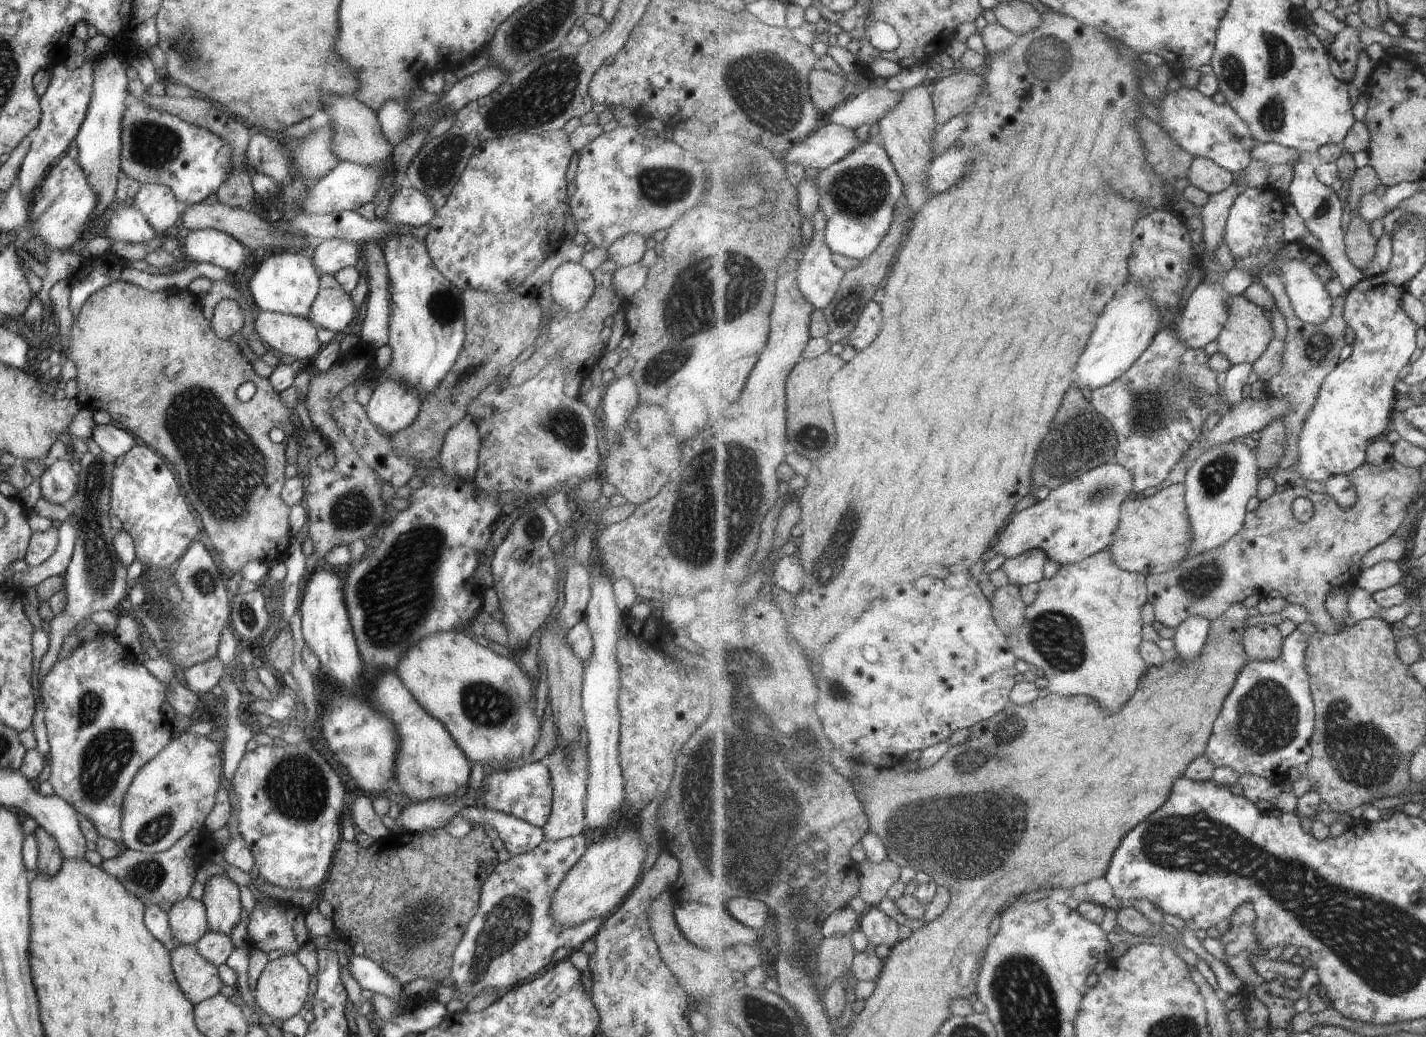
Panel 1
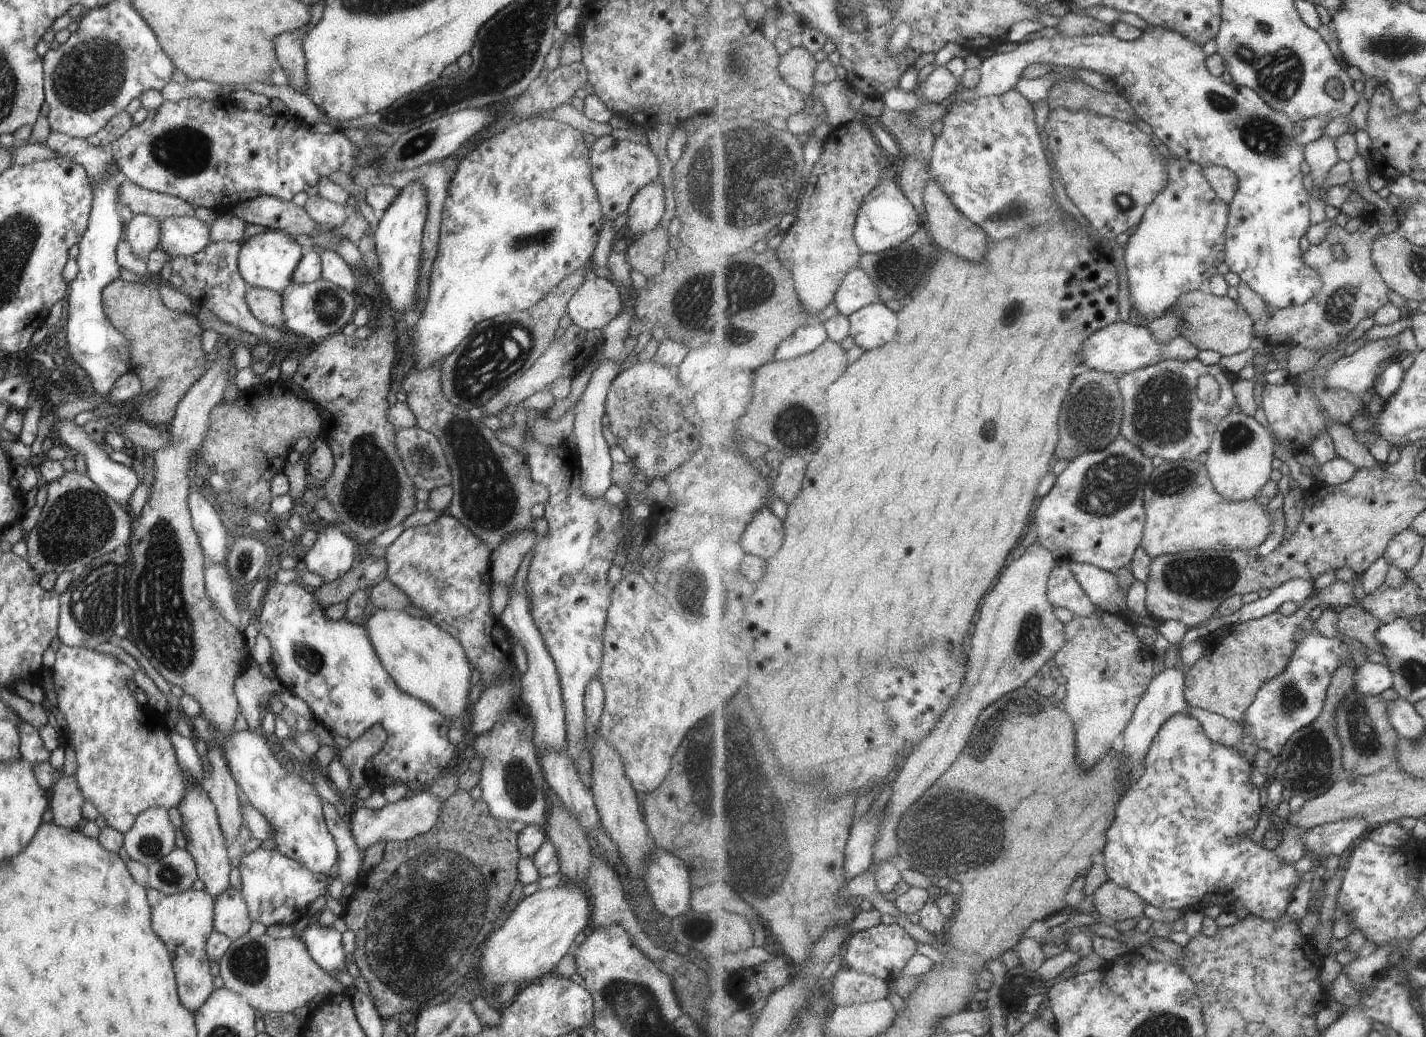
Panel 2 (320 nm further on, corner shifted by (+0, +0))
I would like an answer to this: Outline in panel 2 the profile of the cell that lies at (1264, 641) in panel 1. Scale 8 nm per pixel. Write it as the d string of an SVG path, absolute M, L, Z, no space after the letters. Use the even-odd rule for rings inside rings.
M1301 605L1290 616L1274 612L1211 632L1203 642L1203 658L1190 668L1186 678L1185 692L1189 704L1241 723L1262 684L1285 672L1297 650L1295 632L1303 628L1310 612L1310 605Z

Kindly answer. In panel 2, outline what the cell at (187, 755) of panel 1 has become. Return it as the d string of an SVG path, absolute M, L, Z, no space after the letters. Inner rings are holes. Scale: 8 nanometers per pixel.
M151 807L137 815L131 828L123 833L122 847L131 860L135 860L149 866L152 862L163 858L173 850L174 827L169 823L167 809L161 807Z

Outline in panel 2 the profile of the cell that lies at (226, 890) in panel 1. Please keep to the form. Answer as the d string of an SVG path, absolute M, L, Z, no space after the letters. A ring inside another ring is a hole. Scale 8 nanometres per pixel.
M187 778L184 782L184 791L176 804L176 808L181 817L180 831L186 840L184 849L193 859L196 878L203 882L204 891L215 898L229 886L229 871L232 869L234 861L231 861L225 853L225 840L218 825L215 807L204 787Z

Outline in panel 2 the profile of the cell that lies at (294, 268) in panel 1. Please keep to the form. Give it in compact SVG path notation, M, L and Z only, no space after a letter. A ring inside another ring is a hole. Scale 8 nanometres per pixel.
M281 229L263 230L241 243L237 259L238 271L250 287L261 287L279 292L279 288L291 283L291 273L305 251L306 249L299 246L289 233Z

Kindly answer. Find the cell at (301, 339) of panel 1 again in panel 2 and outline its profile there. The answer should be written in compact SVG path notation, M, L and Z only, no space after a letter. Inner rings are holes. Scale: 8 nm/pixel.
M250 287L245 293L245 302L251 314L264 325L284 330L282 296L274 290Z

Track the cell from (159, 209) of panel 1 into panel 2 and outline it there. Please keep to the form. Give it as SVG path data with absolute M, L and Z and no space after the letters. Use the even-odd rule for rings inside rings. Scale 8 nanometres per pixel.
M136 214L125 220L125 240L129 243L131 252L144 261L149 252L158 248L160 237L160 222L152 216Z

